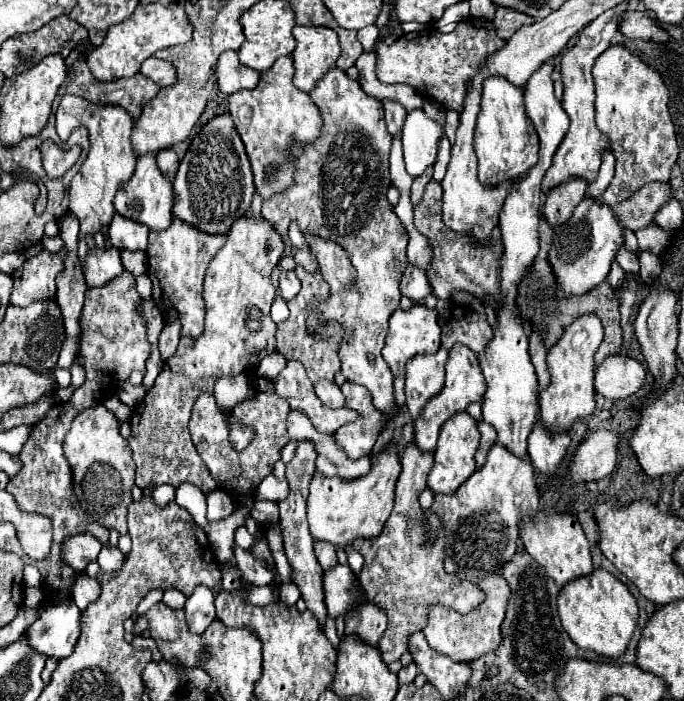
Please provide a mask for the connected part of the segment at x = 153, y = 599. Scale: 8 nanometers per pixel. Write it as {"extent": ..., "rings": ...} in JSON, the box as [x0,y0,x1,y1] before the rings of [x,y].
{"extent":[138,589,160,615],"rings":[[[152,589],[142,601],[140,601],[140,605],[138,605],[138,615],[144,615],[152,605],[156,605],[156,603],[160,603],[160,591],[158,589]]]}

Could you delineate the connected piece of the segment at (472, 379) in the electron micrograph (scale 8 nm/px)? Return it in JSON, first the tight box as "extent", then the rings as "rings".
{"extent":[414,345,484,451],"rings":[[[454,345],[454,349],[450,349],[448,353],[444,389],[424,405],[420,417],[414,421],[414,445],[420,451],[434,451],[434,445],[438,441],[438,429],[442,427],[442,423],[448,417],[464,411],[472,401],[478,401],[478,397],[482,397],[482,389],[484,381],[482,381],[482,371],[478,369],[476,353],[470,353],[470,349],[466,349],[464,345]]]}

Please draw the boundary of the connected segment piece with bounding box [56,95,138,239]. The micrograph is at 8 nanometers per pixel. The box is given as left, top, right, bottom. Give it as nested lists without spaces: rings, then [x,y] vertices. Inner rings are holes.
[[[64,95],[58,109],[56,109],[56,125],[58,127],[80,127],[84,125],[90,133],[90,151],[80,167],[80,171],[74,175],[70,183],[70,213],[76,215],[80,221],[80,239],[86,235],[94,235],[102,229],[102,225],[110,223],[110,217],[114,215],[114,195],[116,191],[130,181],[134,167],[136,167],[136,151],[130,143],[132,133],[132,117],[128,111],[124,111],[118,105],[94,105],[82,97],[76,95]]]

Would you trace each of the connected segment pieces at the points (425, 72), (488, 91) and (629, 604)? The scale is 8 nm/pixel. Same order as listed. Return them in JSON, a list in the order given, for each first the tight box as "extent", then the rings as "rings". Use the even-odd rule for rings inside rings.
[{"extent":[376,17,504,113],"rings":[[[470,17],[458,23],[458,27],[448,35],[429,26],[414,39],[400,37],[392,45],[378,43],[376,75],[382,83],[388,85],[408,83],[420,95],[438,101],[444,109],[454,109],[460,113],[466,95],[466,81],[478,73],[478,67],[484,65],[486,57],[498,51],[502,45],[504,39],[498,39],[492,21]]]},{"extent":[476,77,538,187],"rings":[[[488,77],[482,91],[482,111],[476,123],[476,155],[478,155],[478,181],[496,187],[504,181],[514,181],[538,161],[538,135],[532,121],[526,117],[524,91],[510,85],[502,77]]]},{"extent":[556,569,638,657],"rings":[[[594,569],[590,575],[566,583],[560,589],[556,603],[564,631],[580,649],[606,657],[620,657],[626,651],[638,621],[638,605],[628,587],[606,569]]]}]

